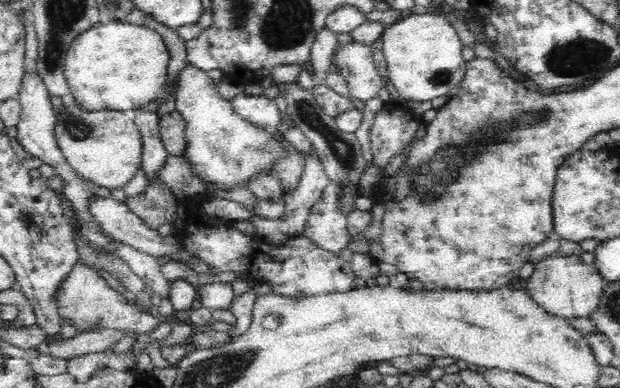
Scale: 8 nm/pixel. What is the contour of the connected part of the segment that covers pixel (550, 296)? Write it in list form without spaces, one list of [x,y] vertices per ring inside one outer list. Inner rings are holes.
[[[557,250],[534,264],[529,278],[523,281],[521,287],[525,288],[535,304],[549,314],[568,319],[587,318],[589,312],[597,306],[603,284],[604,278],[600,275],[599,269],[595,264],[586,264],[579,252],[564,256],[561,250]]]

